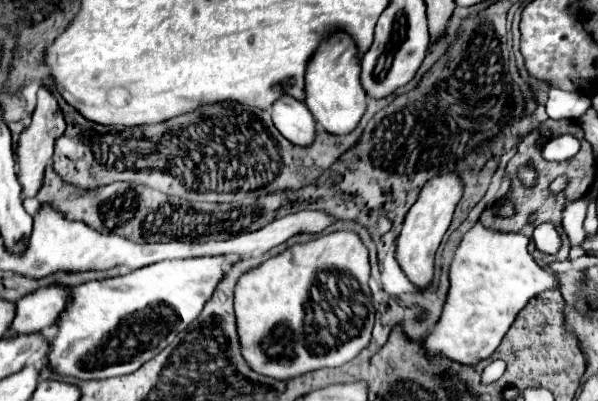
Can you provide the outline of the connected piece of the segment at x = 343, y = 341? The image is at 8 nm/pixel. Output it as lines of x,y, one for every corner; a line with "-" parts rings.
336,231
308,243
294,245
260,267
244,273
234,291
234,309
240,349
246,365
264,377
288,381
316,369
340,367
352,361
372,339
374,307
368,279
368,251
352,231

